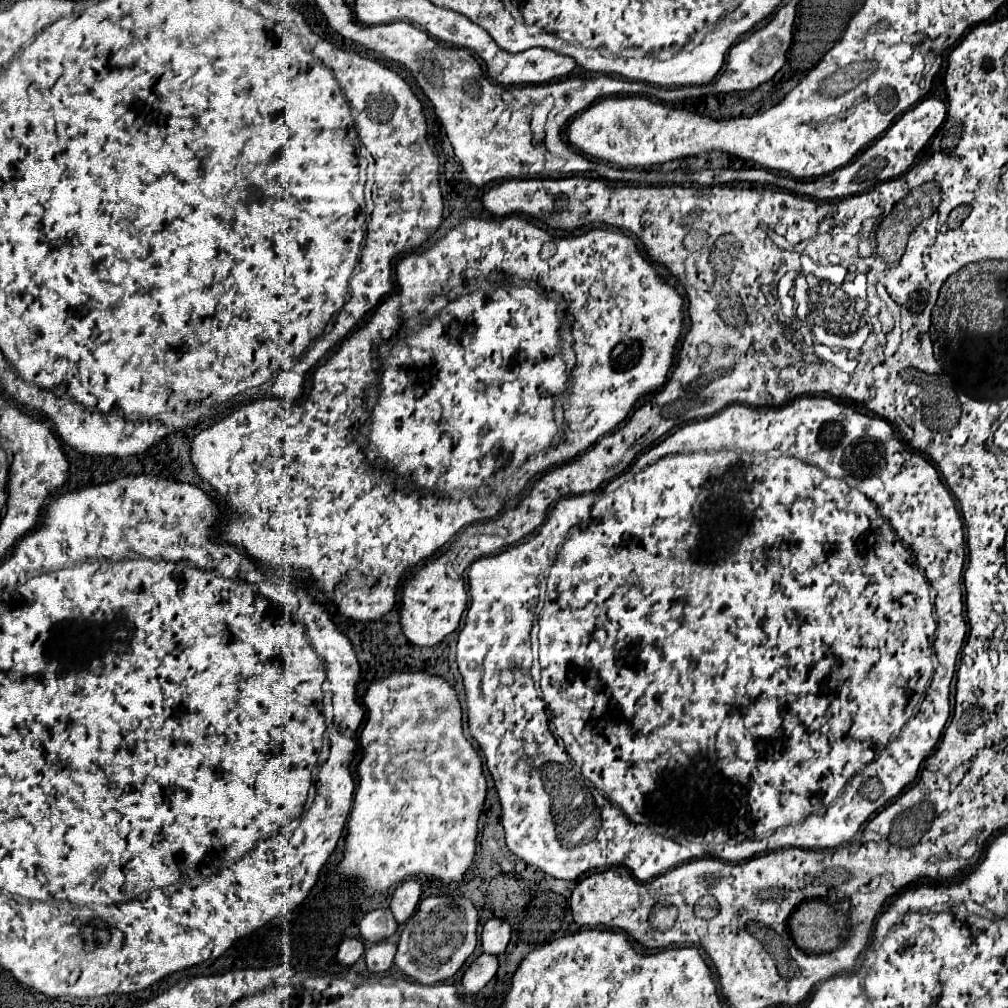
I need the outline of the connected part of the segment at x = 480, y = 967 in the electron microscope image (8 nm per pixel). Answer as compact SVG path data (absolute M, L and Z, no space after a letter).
M480 954L470 968L464 972L462 976L462 986L468 994L476 994L478 990L482 990L496 974L498 970L498 956L488 956L488 954Z

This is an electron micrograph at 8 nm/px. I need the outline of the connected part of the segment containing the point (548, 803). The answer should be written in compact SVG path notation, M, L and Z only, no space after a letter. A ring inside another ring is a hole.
M798 396L798 398L794 398L794 400L790 400L790 402L786 402L786 404L784 404L784 406L780 406L780 408L752 408L752 406L744 406L744 404L730 404L730 406L726 406L726 408L724 408L724 410L720 410L720 412L718 412L718 414L714 414L714 416L710 416L710 418L706 418L706 420L700 420L700 422L692 422L692 424L685 424L685 425L684 425L684 426L681 426L681 427L679 427L679 428L678 428L678 429L677 429L677 430L676 430L676 432L674 432L674 433L673 433L673 434L672 434L672 435L670 435L670 436L668 436L668 437L667 437L667 438L666 438L666 439L665 439L665 440L664 440L664 441L662 441L662 442L660 442L660 443L659 443L659 444L657 444L657 445L655 445L655 446L654 446L654 447L652 447L652 448L651 448L651 449L650 449L650 450L649 450L649 451L648 451L648 452L646 452L646 454L642 454L642 455L640 455L640 456L639 456L639 457L638 457L638 458L637 458L637 460L636 460L636 461L635 461L635 462L634 462L634 463L633 463L633 464L632 464L632 465L631 465L631 471L633 471L633 473L634 473L634 474L633 474L633 476L632 476L632 477L631 477L631 478L630 478L630 480L626 480L626 482L624 482L624 484L622 484L622 485L621 485L621 486L620 486L620 487L619 487L619 488L617 488L617 489L616 489L616 490L614 490L614 492L610 492L610 494L606 494L606 496L602 496L602 498L600 498L600 500L598 500L598 502L596 502L596 504L594 504L594 506L592 506L592 502L594 502L594 496L592 496L592 494L580 494L580 496L566 496L566 498L560 498L560 500L558 500L558 502L556 502L556 504L554 504L554 508L552 508L552 510L550 510L550 512L548 512L548 516L546 516L546 522L544 522L544 524L542 524L542 526L540 526L540 530L538 530L538 532L536 532L536 534L534 534L534 536L530 536L530 538L528 538L528 540L526 540L526 542L522 542L522 544L516 544L516 546L512 546L512 548L508 548L508 550L504 550L504 552L500 552L500 554L496 554L496 556L484 556L484 558L478 558L478 560L476 560L476 562L474 562L474 564L472 564L472 566L470 566L470 572L468 572L468 582L470 582L470 596L472 596L472 604L470 604L470 610L468 610L468 616L466 616L466 626L464 626L464 630L462 630L462 632L460 632L460 638L458 638L458 648L456 648L456 662L458 662L458 670L460 670L460 674L462 674L462 680L464 680L464 690L466 690L466 712L468 712L468 724L470 724L470 734L472 734L472 738L474 738L474 740L476 740L476 742L478 742L478 746L480 746L480 750L482 750L482 754L484 754L484 756L486 756L486 766L488 766L488 770L490 770L490 774L492 774L492 778L494 778L494 784L496 784L496 790L498 790L498 796L500 796L500 804L502 804L502 824L504 824L504 830L506 830L506 844L508 844L508 848L510 848L510 850L512 850L512 852L514 852L514 854L516 854L516 856L518 856L518 858L522 858L522 860L524 860L524 862L526 862L526 864L530 864L530 866L536 866L536 868L540 868L540 870L542 870L542 872L546 872L546 874L550 874L550 876L554 876L554 878L560 878L560 880L578 880L578 878L580 878L580 876L582 876L582 874L586 874L586 872L590 872L590 870L598 870L598 868L604 868L604 866L614 866L614 864L622 864L622 866L626 866L626 868L630 868L630 870L632 870L632 872L634 872L634 876L636 876L636 878L638 878L638 880L640 880L640 882L648 882L648 880L652 880L652 878L654 878L654 876L660 876L660 874L662 874L662 872L666 872L666 870L670 870L670 868L674 868L674 866L678 866L678 864L682 864L682 862L688 862L688 860L696 860L696 858L716 858L716 860L721 860L721 861L724 861L724 862L744 862L744 860L750 860L750 858L752 858L752 854L754 854L754 856L758 856L758 854L764 854L764 852L774 852L774 850L782 850L782 848L806 848L806 850L812 850L812 848L814 848L814 850L824 850L824 848L838 848L838 846L840 846L840 844L844 844L844 842L848 842L848 840L852 840L852 838L854 838L854 834L856 834L856 832L858 832L858 830L860 830L860 826L862 826L862 824L864 824L864 822L866 822L866 820L868 820L868 818L870 818L870 816L872 816L872 814L874 814L874 812L876 812L876 810L880 810L880 808L882 808L882 806L884 806L884 804L886 804L886 802L890 802L890 800L892 800L892 798L894 798L894 796L898 796L898 794L900 794L900 792L902 792L902 790L904 790L904 788L906 788L906 786L908 786L908 784L910 784L910 782L914 782L914 778L916 778L916 776L918 776L918 770L920 770L920 766L922 766L922 762L924 762L924 760L926 760L926 758L928 758L928 756L930 756L930 754L932 754L932 752L934 752L934 748L936 748L936 744L938 744L938 740L936 740L936 738L940 738L940 734L942 734L942 728L944 728L944 724L946 724L946 720L948 720L948 716L950 716L950 698L948 698L948 696L950 696L950 682L952 682L952 676L954 676L954 673L955 673L955 666L956 666L956 658L958 658L958 652L960 652L960 648L962 648L962 644L964 644L964 636L966 636L966 622L964 622L964 614L962 614L962 612L964 612L964 606L962 606L962 587L963 587L963 584L962 584L962 575L963 575L963 569L964 569L964 562L965 562L965 558L966 558L966 545L965 545L965 540L964 540L964 532L962 532L962 520L960 520L960 516L958 516L958 510L956 510L956 504L954 504L954 500L952 500L952 496L950 496L950 492L948 492L948 488L946 488L946 486L944 486L944 484L942 484L942 480L940 480L940 476L938 476L938 472L936 472L936 468L934 468L934 466L932 466L932 464L930 464L930 462L928 462L928 460L926 460L926 458L924 458L924 456L920 456L920 454L916 454L916 452L908 452L908 450L906 450L906 446L904 446L904 444L900 444L900 440L898 440L898 438L896 438L896 436L894 436L894 430L892 430L892 426L890 426L890 424L888 424L888 422L886 422L886 420L882 420L882 418L878 418L878 416L866 416L866 414L860 414L860 412L856 412L856 410L852 410L852 408L850 408L850 406L844 406L844 404L840 404L840 402L836 402L836 400L832 400L832 398L824 398L824 396ZM929 585L930 585L930 586L931 586L931 587L933 587L933 588L934 588L934 589L936 589L936 592L938 592L938 596L936 596L936 614L937 614L937 620L936 620L936 621L935 621L935 620L934 620L934 618L933 618L933 616L932 616L932 611L933 611L933 608L932 608L932 607L933 607L933 604L932 604L932 602L931 602L931 600L930 600L930 596L929 596ZM536 609L541 609L541 610L540 610L540 612L539 612L539 614L538 614L538 619L537 619L537 620L535 620L535 622L534 622L534 625L533 625L533 628L532 628L532 620L534 620L534 610L536 610ZM530 630L532 630L532 631L531 631L531 649L532 649L532 655L533 655L533 657L534 657L534 661L533 661L533 664L532 664L532 667L531 667L531 670L530 670L530 658L526 658L526 656L524 656L524 654L522 654L522 644L530 644ZM932 644L934 644L934 648L936 648L936 656L938 656L938 664L940 664L940 666L938 666L938 668L936 668L936 672L934 672L934 664L933 664L933 663L932 663ZM510 656L514 656L514 658L516 658L516 664L514 664L514 678L516 678L516 680L514 680L514 684L512 684L512 686L502 686L502 684L500 684L500 672L502 672L502 670L504 670L504 668L506 668L506 666L508 666L508 658L510 658ZM922 696L924 696L924 702L922 702L922 706L920 706L920 712L918 712L918 714L916 714L916 716L914 716L914 718L910 718L910 716L912 716L912 712L914 712L914 706L916 706L916 702L918 702L918 700L920 700L920 698L922 698Z

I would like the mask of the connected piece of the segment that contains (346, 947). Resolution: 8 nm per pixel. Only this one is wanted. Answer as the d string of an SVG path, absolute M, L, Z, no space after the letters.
M346 938L338 948L336 960L342 966L352 966L362 954L364 954L364 942L360 938Z

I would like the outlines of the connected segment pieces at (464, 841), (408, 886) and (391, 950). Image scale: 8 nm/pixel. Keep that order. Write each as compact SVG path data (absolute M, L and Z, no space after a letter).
M392 672L370 684L364 706L368 720L360 736L364 752L360 760L360 784L352 800L340 872L362 878L364 886L378 894L404 882L404 878L422 872L436 876L442 882L462 880L476 854L476 824L486 798L486 778L482 774L478 752L462 734L458 694L444 678L428 676L424 672Z
M418 878L406 880L404 884L400 884L396 888L396 892L392 894L390 910L392 910L398 924L406 922L414 914L418 902L420 902L420 894L422 894L422 884Z
M380 942L380 944L374 944L366 950L364 958L366 958L366 966L370 972L378 974L378 972L386 972L392 962L394 962L394 954L396 954L396 944L390 944L390 942Z

